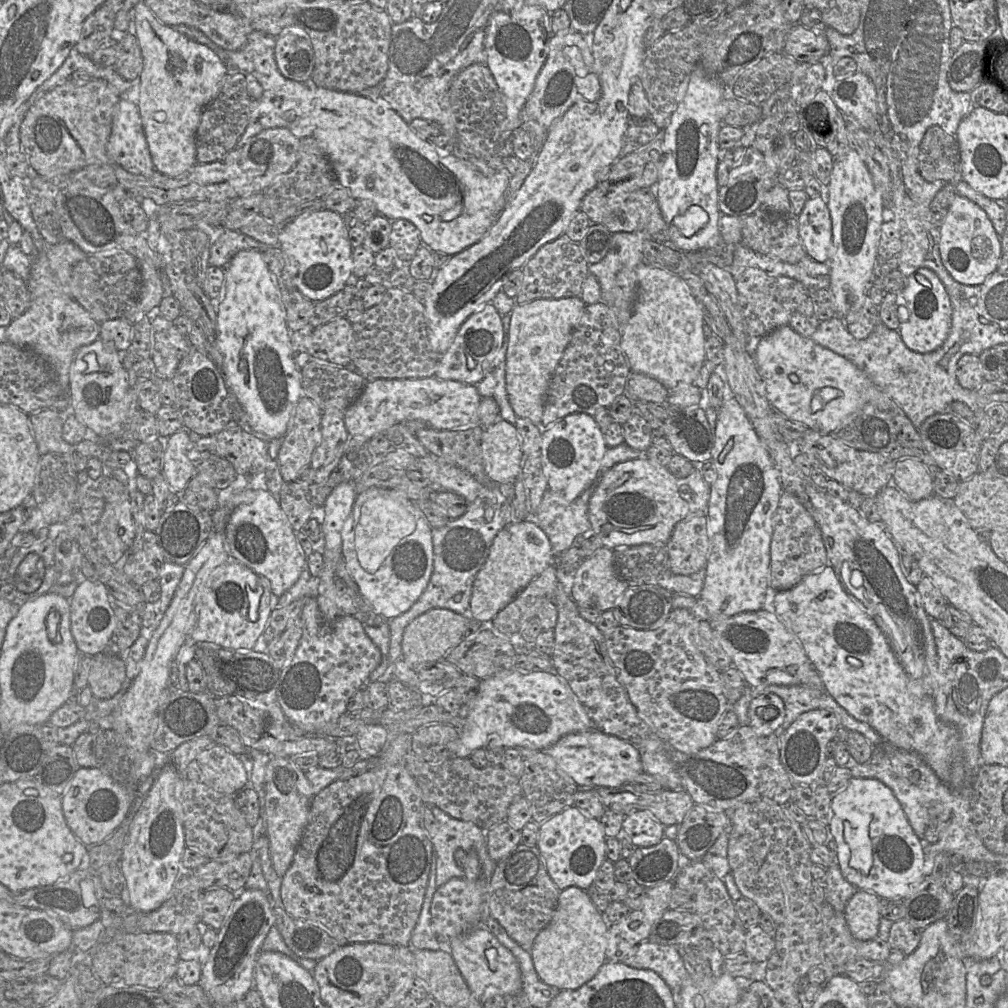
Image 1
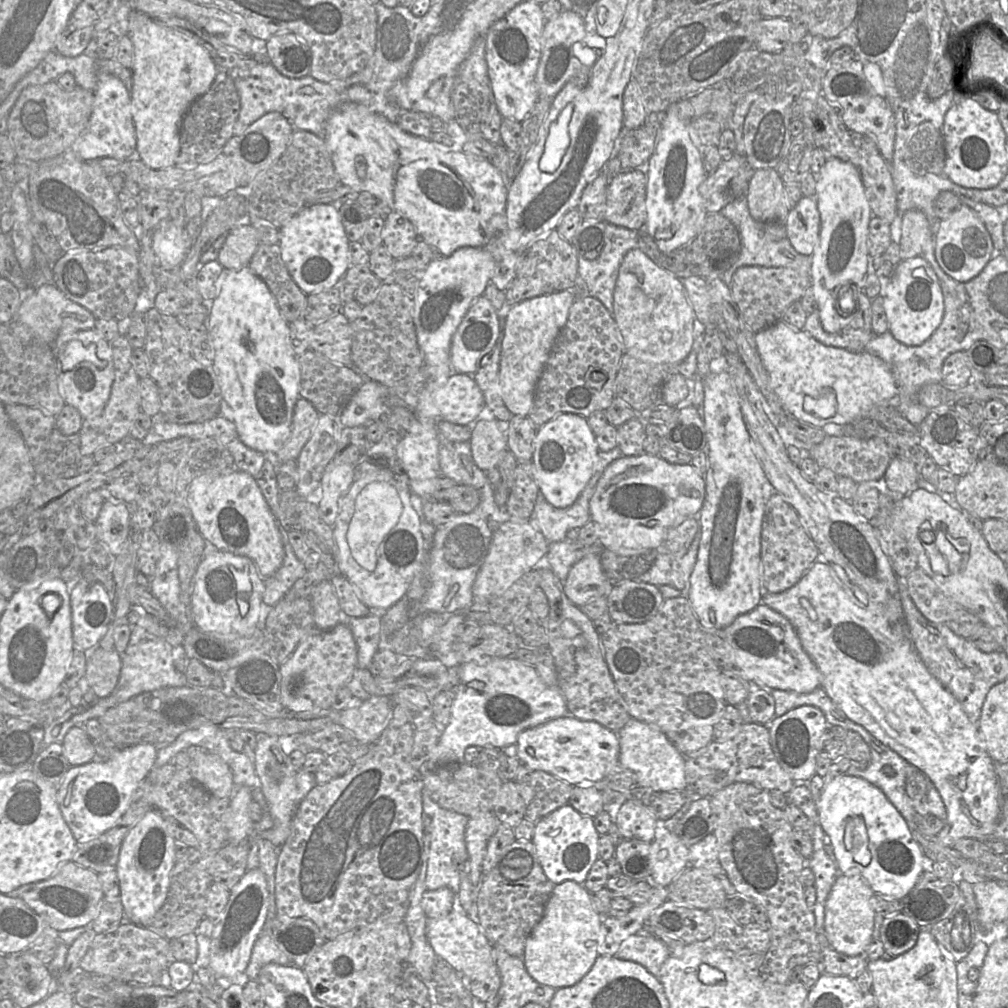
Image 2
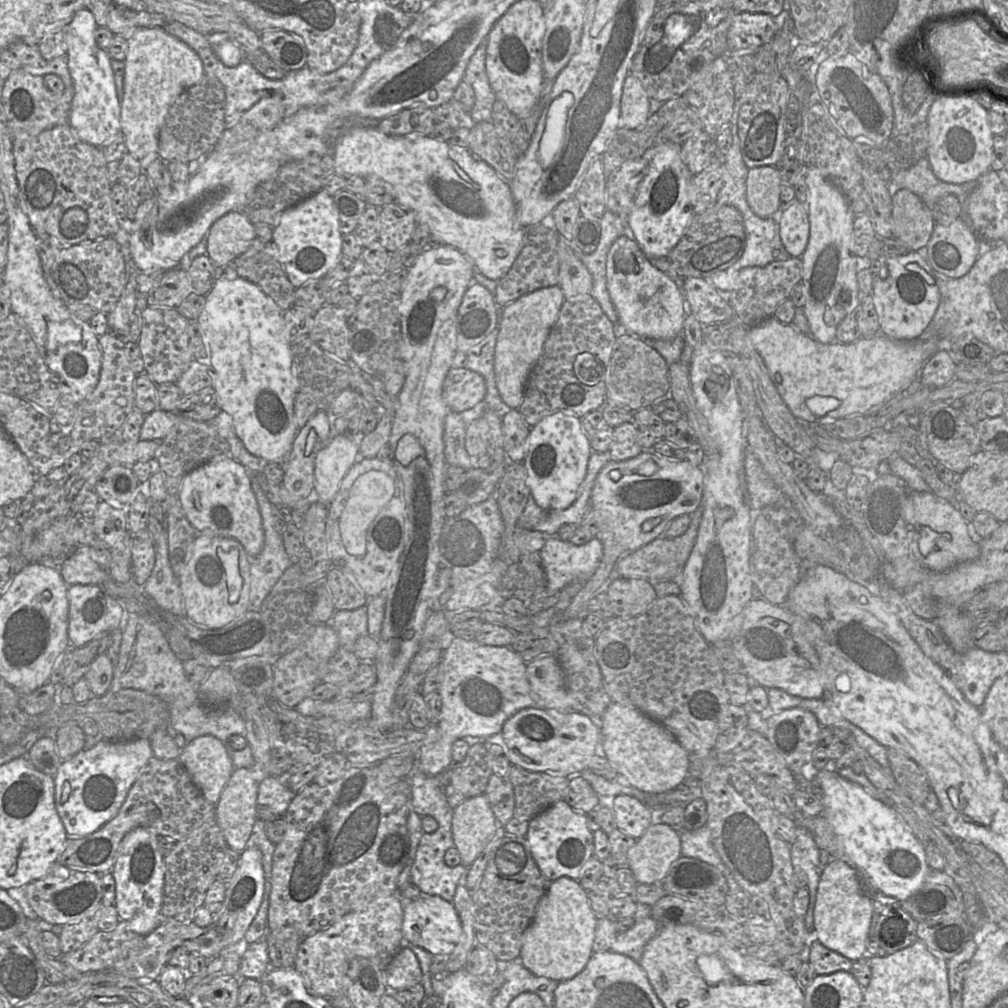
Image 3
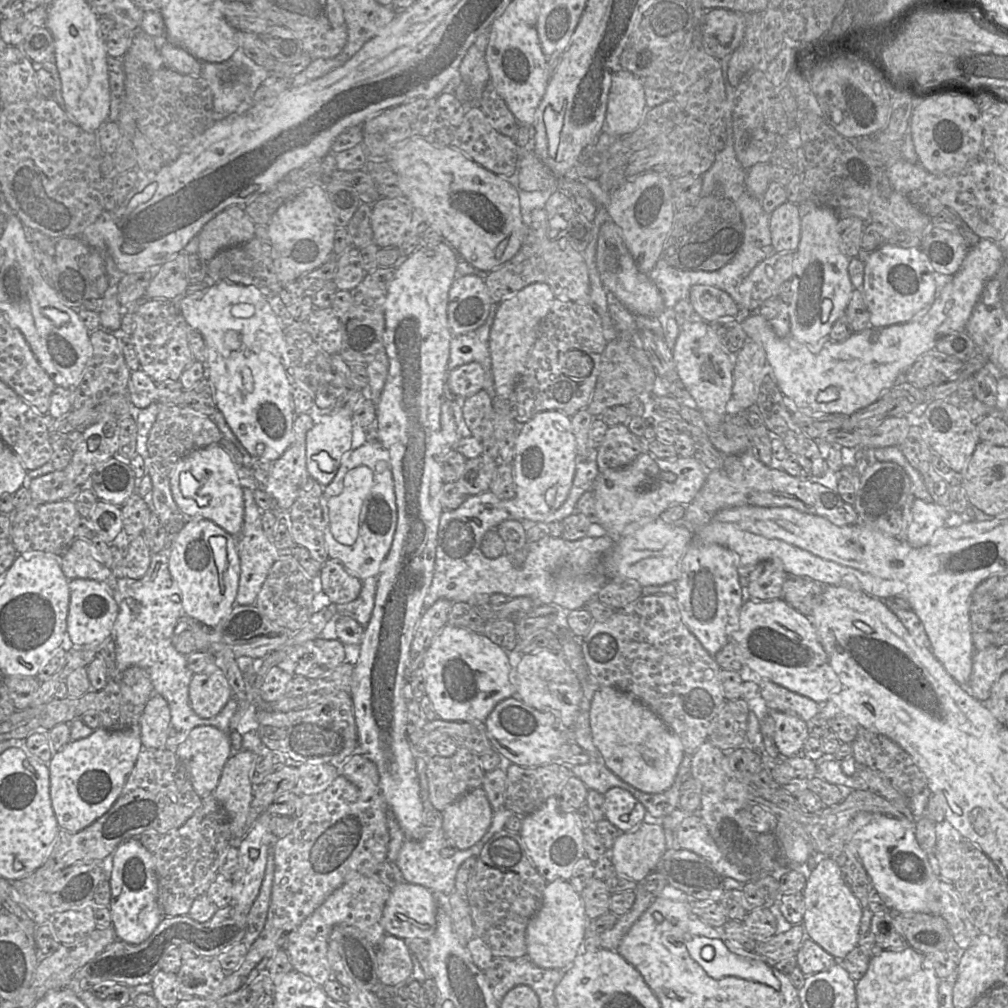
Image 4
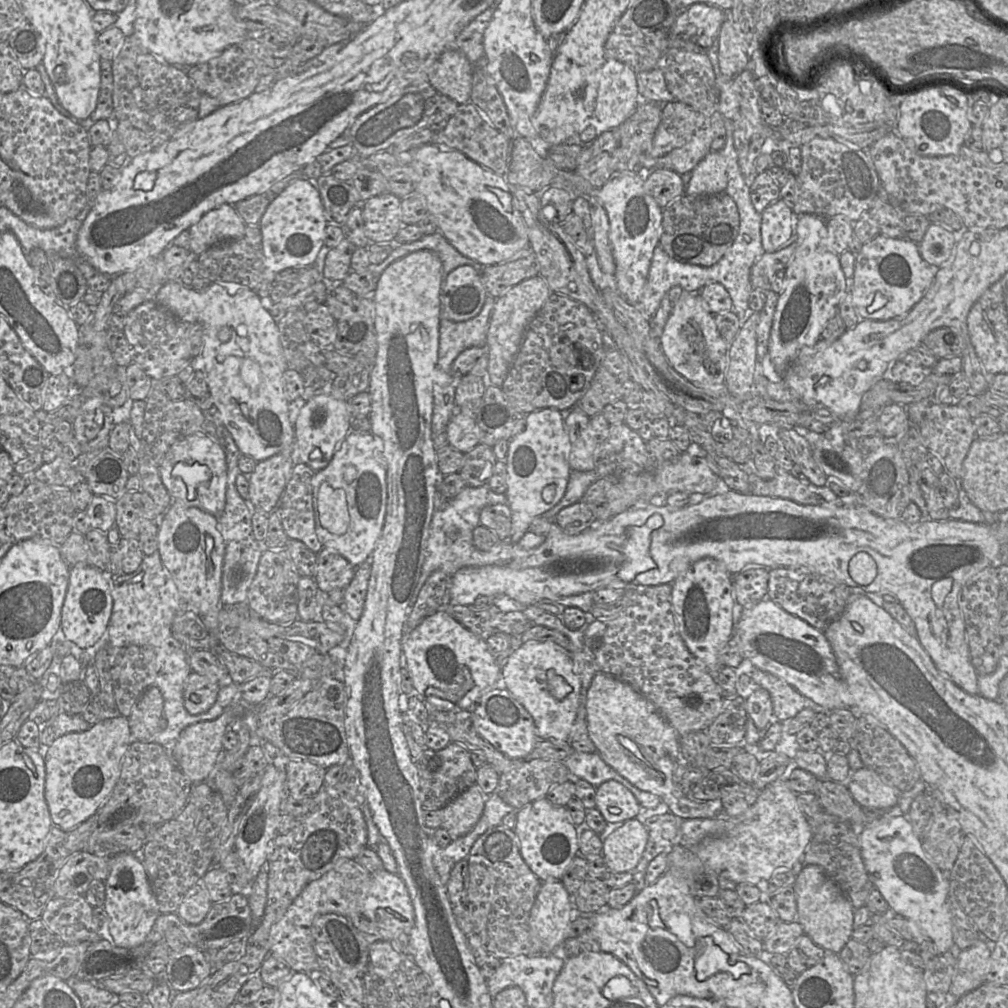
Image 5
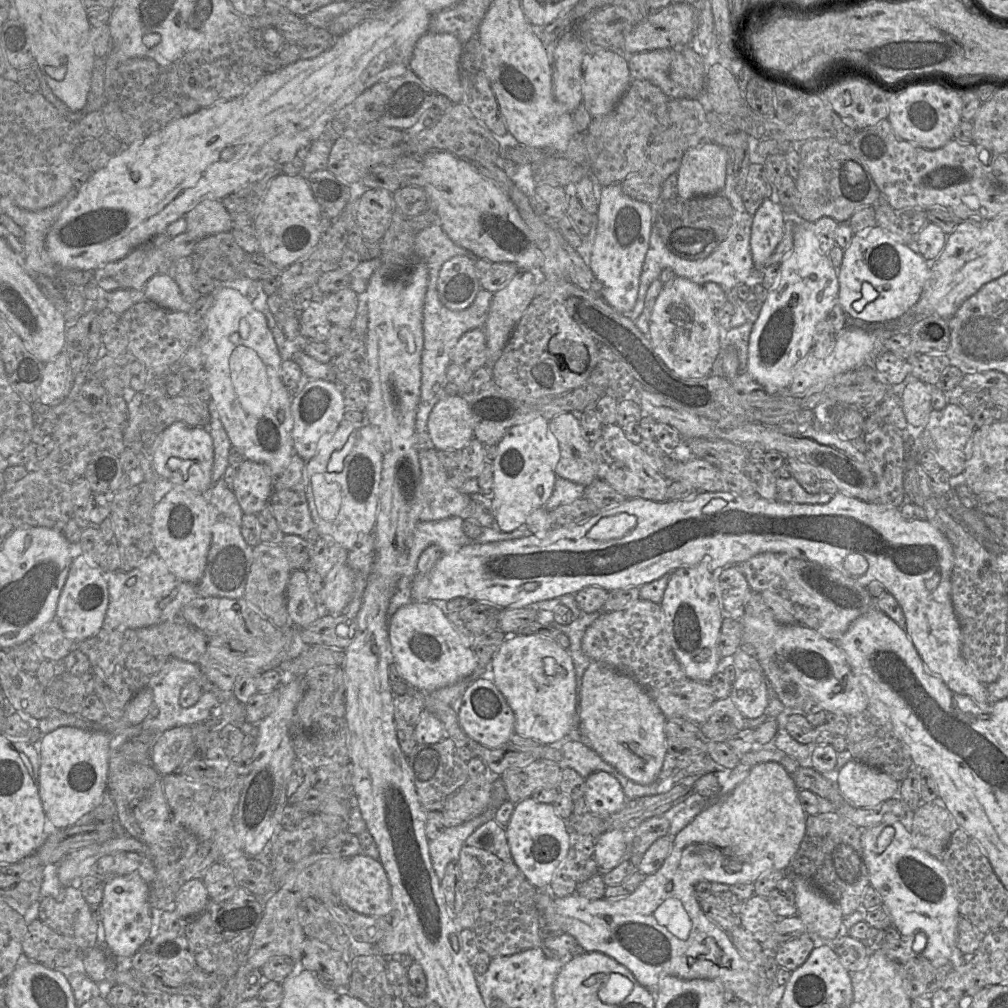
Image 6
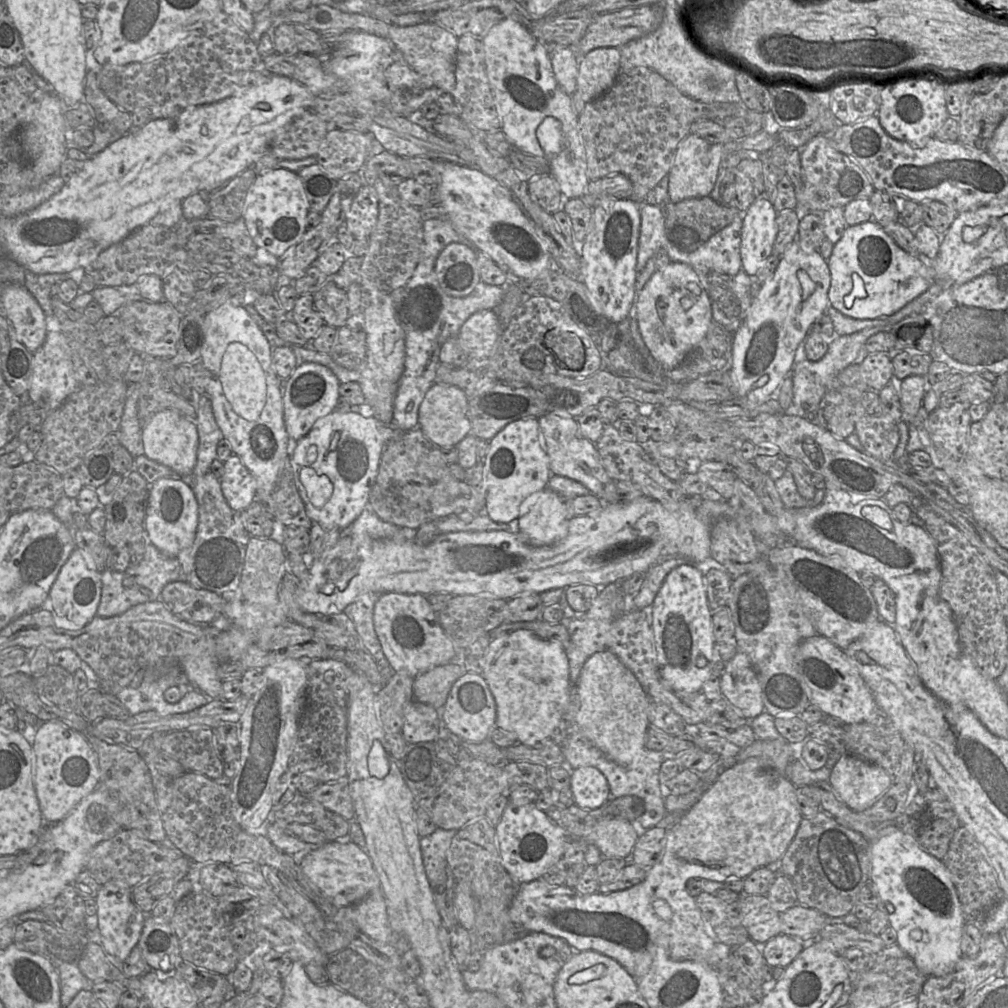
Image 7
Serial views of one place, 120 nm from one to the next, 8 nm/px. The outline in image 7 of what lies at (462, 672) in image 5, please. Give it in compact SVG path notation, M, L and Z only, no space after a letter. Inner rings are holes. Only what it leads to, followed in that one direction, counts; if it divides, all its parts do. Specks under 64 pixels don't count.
M396 592L379 594L373 609L373 626L389 664L395 671L405 670L413 678L434 667L450 663L456 656L455 646L441 628L437 613L430 607L426 596Z

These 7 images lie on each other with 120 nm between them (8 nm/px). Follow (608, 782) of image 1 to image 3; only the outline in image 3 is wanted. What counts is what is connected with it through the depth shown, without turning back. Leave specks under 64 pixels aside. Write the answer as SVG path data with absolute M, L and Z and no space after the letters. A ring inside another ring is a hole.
M535 706L523 708L516 712L505 721L500 734L485 742L487 742L487 746L488 743L501 743L512 765L518 765L532 772L549 772L567 778L587 769L589 759L592 756L605 757L601 745L600 728L587 715L580 712L559 712L555 709Z

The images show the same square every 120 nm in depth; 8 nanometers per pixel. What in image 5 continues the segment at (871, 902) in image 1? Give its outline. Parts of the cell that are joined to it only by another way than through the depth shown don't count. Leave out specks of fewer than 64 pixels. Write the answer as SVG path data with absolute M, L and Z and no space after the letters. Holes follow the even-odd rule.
M805 865L797 874L793 888L797 902L798 922L802 925L804 934L826 952L838 955L852 938L855 908L837 884L817 865Z

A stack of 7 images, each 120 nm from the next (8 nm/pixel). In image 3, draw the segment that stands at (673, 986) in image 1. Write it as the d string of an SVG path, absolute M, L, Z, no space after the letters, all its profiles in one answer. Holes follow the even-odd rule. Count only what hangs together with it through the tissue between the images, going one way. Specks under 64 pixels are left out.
M637 904L637 912L633 916L635 920L633 926L627 931L618 933L610 947L611 952L628 956L634 961L639 962L645 945L660 929L660 926L651 917L651 907Z

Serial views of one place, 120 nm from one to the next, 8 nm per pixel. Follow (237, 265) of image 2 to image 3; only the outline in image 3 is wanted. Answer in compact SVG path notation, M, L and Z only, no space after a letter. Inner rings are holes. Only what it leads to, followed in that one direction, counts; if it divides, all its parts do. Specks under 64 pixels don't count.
M230 211L209 229L206 255L224 271L250 247L255 238L255 226L246 215L242 211Z

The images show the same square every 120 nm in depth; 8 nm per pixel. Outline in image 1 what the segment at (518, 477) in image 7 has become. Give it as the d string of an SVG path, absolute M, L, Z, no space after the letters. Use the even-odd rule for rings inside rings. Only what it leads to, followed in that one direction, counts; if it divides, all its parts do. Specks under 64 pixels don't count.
M574 413L557 420L542 433L540 453L548 490L573 501L600 478L602 459L608 449L593 416Z

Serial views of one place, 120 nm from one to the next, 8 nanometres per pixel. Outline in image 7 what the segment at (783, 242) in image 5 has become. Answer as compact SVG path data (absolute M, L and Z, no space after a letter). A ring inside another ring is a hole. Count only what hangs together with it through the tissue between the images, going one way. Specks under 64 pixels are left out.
M766 196L757 197L743 213L740 255L742 270L749 276L754 276L772 254L777 214Z

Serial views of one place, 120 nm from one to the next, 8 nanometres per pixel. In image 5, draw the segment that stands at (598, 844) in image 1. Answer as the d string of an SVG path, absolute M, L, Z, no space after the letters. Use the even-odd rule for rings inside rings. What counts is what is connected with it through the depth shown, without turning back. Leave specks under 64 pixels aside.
M545 798L534 800L516 811L513 831L523 860L541 882L560 881L573 858L579 854L577 829L569 813L565 807L553 805Z

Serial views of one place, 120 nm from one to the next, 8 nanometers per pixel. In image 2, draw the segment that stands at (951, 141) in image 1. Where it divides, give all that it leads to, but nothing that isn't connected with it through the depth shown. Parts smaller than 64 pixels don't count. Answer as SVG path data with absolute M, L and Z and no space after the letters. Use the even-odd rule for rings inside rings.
M922 122L914 134L909 148L909 157L907 157L907 167L917 175L934 173L944 174L946 160L945 144L943 137L943 128L937 129L931 122Z

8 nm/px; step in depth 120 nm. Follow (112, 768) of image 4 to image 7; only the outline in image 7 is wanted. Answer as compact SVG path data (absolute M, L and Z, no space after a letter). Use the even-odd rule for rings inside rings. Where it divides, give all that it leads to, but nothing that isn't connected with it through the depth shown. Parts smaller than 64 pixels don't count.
M58 720L38 722L32 749L35 756L34 786L47 823L62 821L100 784L98 758L86 737Z

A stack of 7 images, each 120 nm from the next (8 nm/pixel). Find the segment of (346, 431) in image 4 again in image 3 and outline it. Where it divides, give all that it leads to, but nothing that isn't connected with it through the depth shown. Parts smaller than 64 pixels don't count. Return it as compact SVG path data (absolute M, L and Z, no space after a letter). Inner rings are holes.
M350 434L331 438L328 445L315 458L314 488L319 502L328 506L340 489L341 481L349 469L358 461L359 444Z

